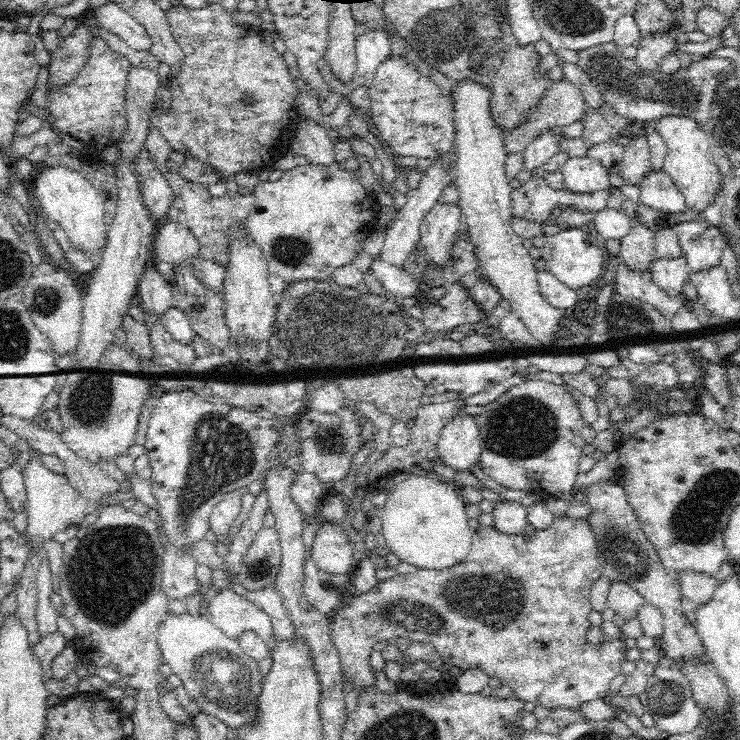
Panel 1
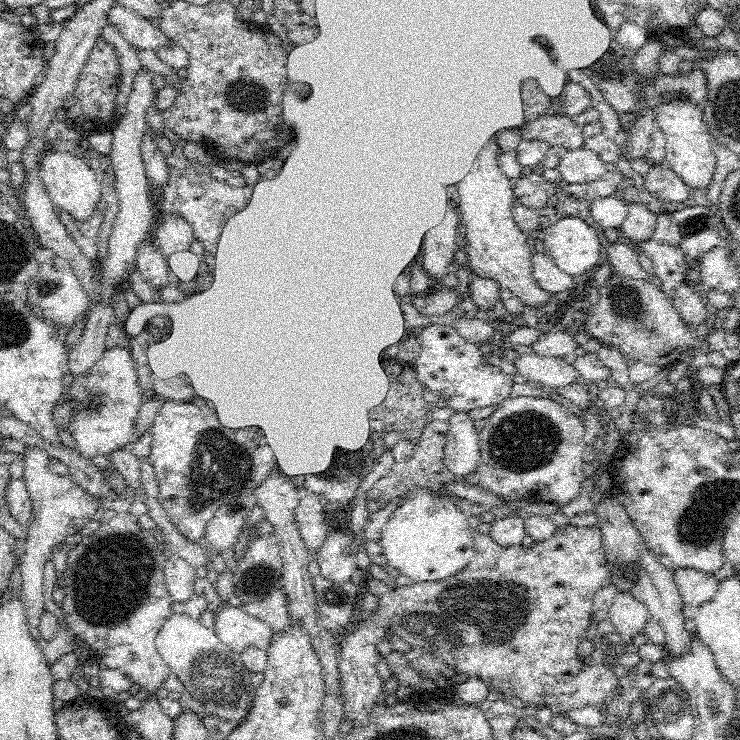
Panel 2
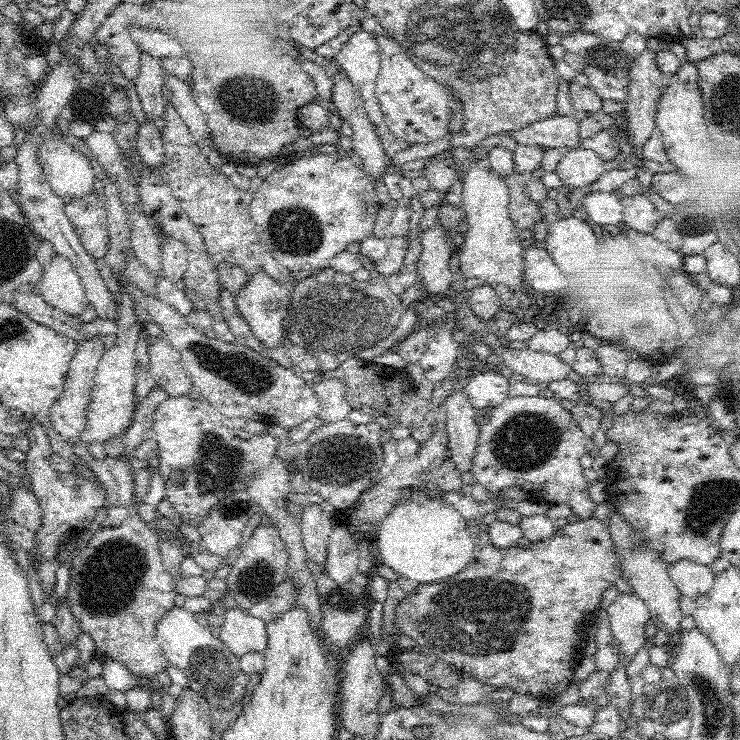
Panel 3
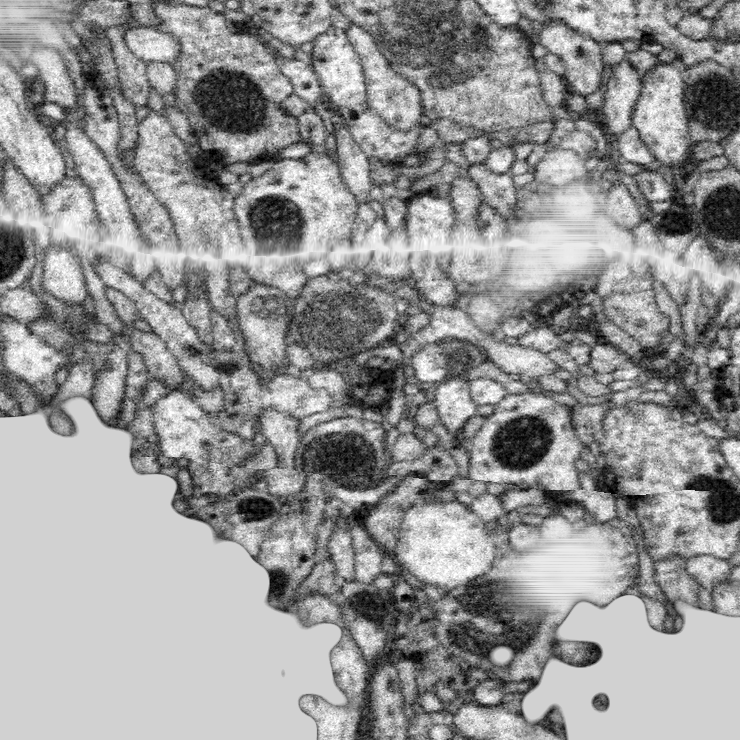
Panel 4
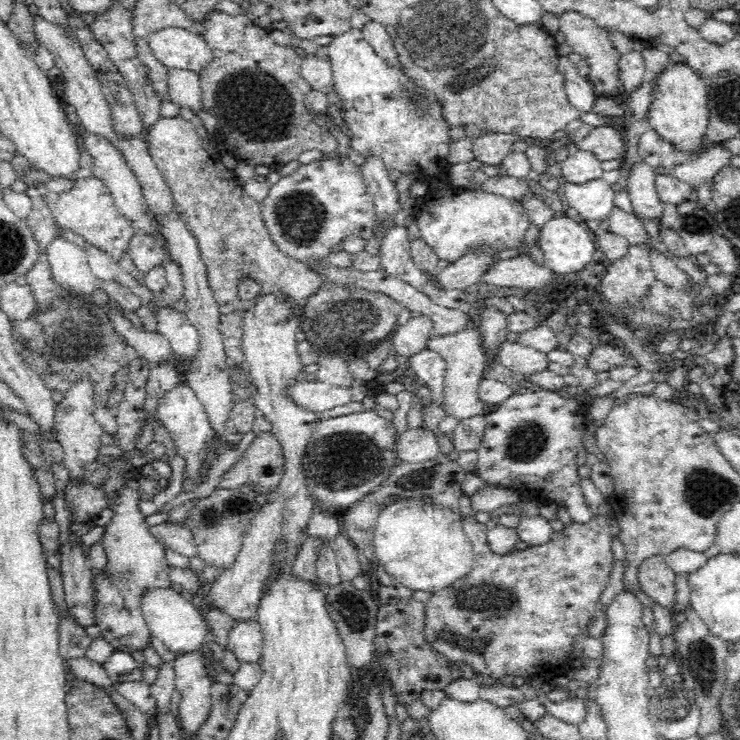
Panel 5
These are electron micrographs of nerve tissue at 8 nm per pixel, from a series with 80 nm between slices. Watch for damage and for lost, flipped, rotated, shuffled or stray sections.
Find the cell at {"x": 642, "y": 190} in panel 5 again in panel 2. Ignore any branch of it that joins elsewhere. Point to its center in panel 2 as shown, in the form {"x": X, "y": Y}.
{"x": 640, "y": 224}

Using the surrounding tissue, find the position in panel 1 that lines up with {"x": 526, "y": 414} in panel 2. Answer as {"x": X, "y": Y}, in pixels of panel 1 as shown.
{"x": 525, "y": 399}

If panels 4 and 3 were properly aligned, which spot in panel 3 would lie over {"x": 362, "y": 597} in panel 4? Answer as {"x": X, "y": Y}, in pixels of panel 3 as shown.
{"x": 341, "y": 596}

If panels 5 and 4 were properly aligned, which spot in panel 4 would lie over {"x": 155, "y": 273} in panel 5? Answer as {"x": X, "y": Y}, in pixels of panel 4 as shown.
{"x": 151, "y": 271}

